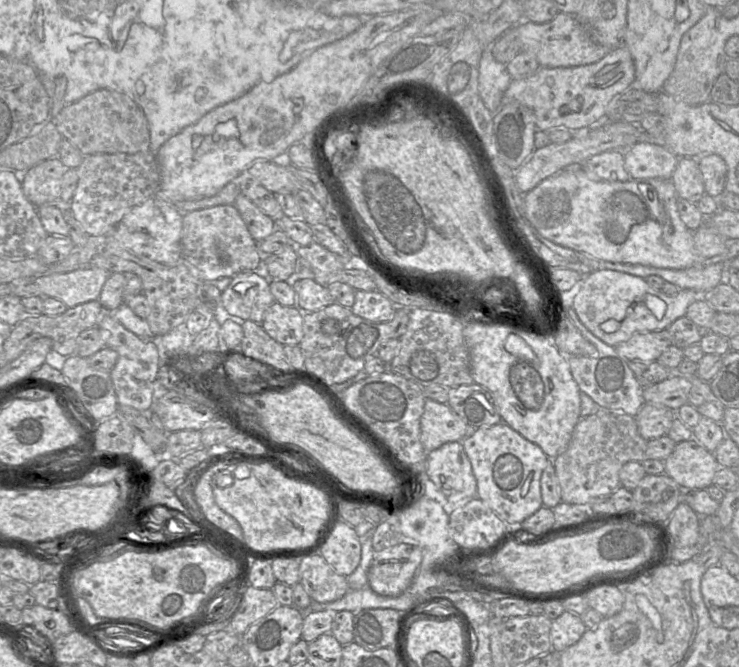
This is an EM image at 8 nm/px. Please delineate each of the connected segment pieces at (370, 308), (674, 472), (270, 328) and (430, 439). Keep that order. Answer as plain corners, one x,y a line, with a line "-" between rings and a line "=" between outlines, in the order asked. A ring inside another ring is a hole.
356,290
352,312
368,321
381,323
391,321
396,306
379,291
=
694,438
677,443
671,455
664,460
664,474
671,477
681,489
706,489
713,484
718,468
714,453
706,450
=
278,302
271,304
266,310
261,326
274,340
286,345
299,345
303,339
304,313
297,306
283,306
=
425,399
420,419
420,440
427,452
447,442
462,441
465,432
466,423
447,403

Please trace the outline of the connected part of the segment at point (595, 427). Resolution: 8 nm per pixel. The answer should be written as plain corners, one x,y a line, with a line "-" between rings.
596,409
577,422
566,450
553,459
563,502
588,506
598,496
611,495
620,486
619,471
630,461
642,463
647,441
638,432
635,418
623,412

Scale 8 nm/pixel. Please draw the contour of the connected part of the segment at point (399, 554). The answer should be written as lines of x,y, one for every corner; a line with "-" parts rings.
405,542
374,551
367,584
379,595
398,596
409,587
421,562
422,550

